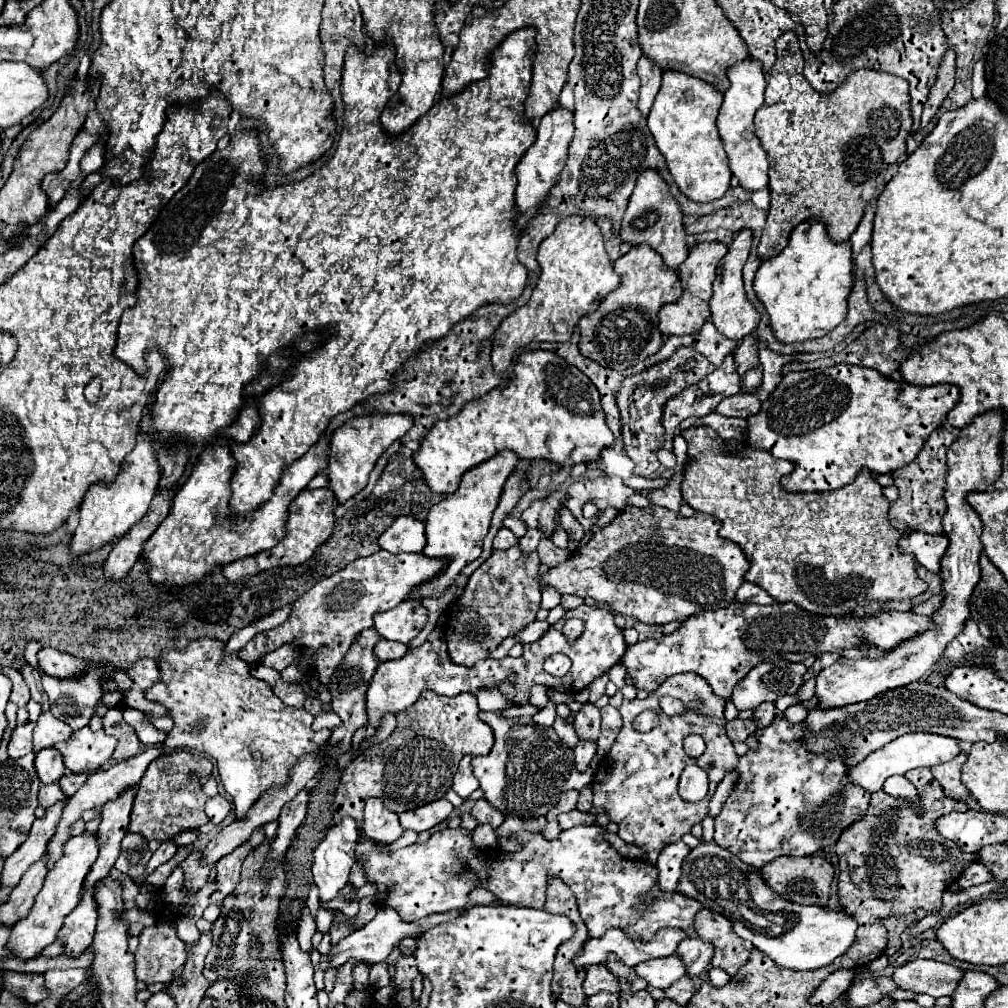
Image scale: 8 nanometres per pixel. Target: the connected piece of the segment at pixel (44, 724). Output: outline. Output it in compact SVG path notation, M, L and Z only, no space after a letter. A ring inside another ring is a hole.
M42 711L34 727L34 749L38 751L38 749L54 747L56 743L70 739L70 735L72 729L64 721L56 719L50 711Z

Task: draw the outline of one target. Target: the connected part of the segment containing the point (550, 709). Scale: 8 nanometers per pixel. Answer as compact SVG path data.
M548 703L548 705L546 705L542 711L540 711L540 713L536 713L536 715L534 715L534 723L550 727L550 725L554 723L556 716L556 705L554 705L554 703Z

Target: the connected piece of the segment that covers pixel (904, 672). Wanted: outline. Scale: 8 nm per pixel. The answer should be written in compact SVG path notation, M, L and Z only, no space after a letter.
M992 409L976 417L970 425L960 429L960 435L952 443L948 451L948 477L944 499L948 503L948 511L942 519L944 535L948 537L948 549L940 559L940 577L942 577L942 607L934 611L932 621L934 627L914 635L912 639L902 641L894 649L886 651L882 657L862 657L862 659L844 659L840 657L834 665L822 669L816 677L816 697L822 709L844 707L850 703L870 701L878 693L884 693L894 687L902 687L914 681L920 681L926 673L934 669L934 663L944 653L946 645L962 631L970 609L968 599L972 589L980 581L980 565L978 557L982 553L980 533L982 521L980 515L966 503L966 495L970 491L986 491L1000 475L1002 475L1002 437L1004 437L1006 417L1000 409Z

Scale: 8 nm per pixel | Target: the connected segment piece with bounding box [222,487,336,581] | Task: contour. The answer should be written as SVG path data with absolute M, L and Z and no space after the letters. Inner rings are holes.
M304 489L288 507L288 519L286 519L286 535L284 539L268 549L262 551L258 555L252 557L244 557L244 559L236 559L230 565L222 567L222 573L230 579L230 581L242 581L246 575L252 573L260 573L264 569L272 569L272 567L280 567L280 565L300 565L304 563L318 545L322 545L330 533L332 533L332 525L334 525L334 493L332 489Z

